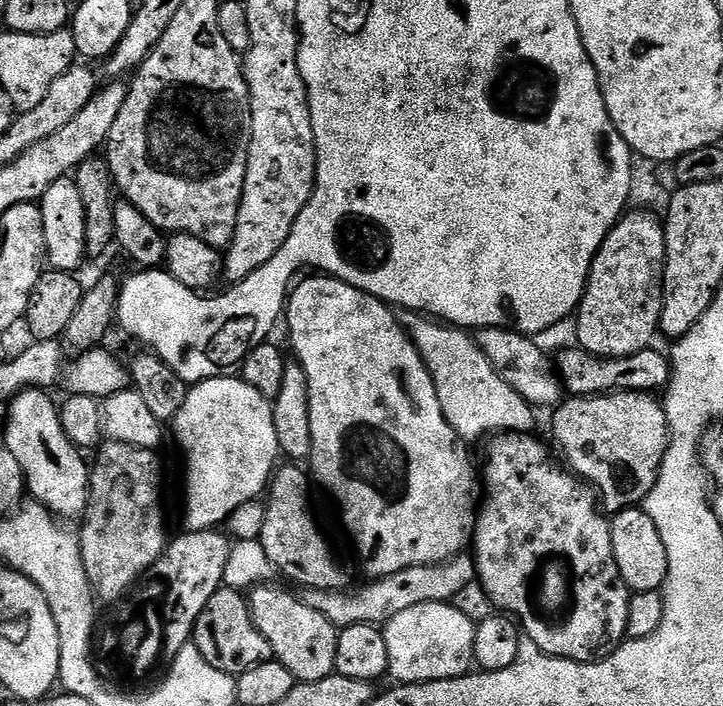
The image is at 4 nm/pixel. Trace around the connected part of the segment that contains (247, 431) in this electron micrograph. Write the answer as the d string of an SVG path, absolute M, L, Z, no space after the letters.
M221 374L213 380L202 380L188 389L186 402L178 410L174 421L176 440L184 451L188 463L188 481L184 484L184 520L187 531L206 532L220 526L227 516L232 516L243 504L255 496L263 497L278 467L282 453L278 446L278 434L274 434L274 414L269 400L254 386L242 378L236 380L229 374Z

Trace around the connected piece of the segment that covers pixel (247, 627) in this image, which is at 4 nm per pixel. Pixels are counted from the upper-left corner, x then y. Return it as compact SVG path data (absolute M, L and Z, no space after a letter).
M221 586L211 593L203 601L204 606L199 609L200 616L196 619L196 627L194 629L194 643L197 650L202 654L202 658L206 658L206 662L210 662L210 666L214 666L214 670L222 670L228 676L233 678L241 676L246 670L250 670L254 666L264 664L267 660L273 659L272 647L270 642L266 642L266 638L258 630L258 626L252 617L252 606L247 595L244 596L239 587Z

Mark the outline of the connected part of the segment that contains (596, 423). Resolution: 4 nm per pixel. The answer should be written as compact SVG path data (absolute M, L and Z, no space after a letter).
M609 392L602 396L573 396L565 399L563 403L559 405L551 413L552 416L552 436L556 439L555 447L561 448L564 451L563 459L566 461L567 467L571 469L575 475L579 476L581 480L586 484L592 485L598 493L599 503L602 505L603 511L608 514L615 514L618 512L624 512L628 508L635 508L643 505L646 497L650 494L650 490L654 490L654 482L658 478L660 473L660 467L664 461L664 455L668 449L669 434L668 434L668 415L664 413L663 403L657 399L655 395L647 392Z

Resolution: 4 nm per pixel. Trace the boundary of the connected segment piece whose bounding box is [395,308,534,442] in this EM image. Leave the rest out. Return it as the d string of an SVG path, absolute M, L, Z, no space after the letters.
M396 308L395 313L398 326L412 339L425 370L430 374L434 390L438 390L438 402L442 414L446 414L446 422L455 430L459 439L471 442L487 432L528 434L533 431L533 405L527 404L496 373L490 358L486 358L480 345L465 329L437 322L409 308Z

